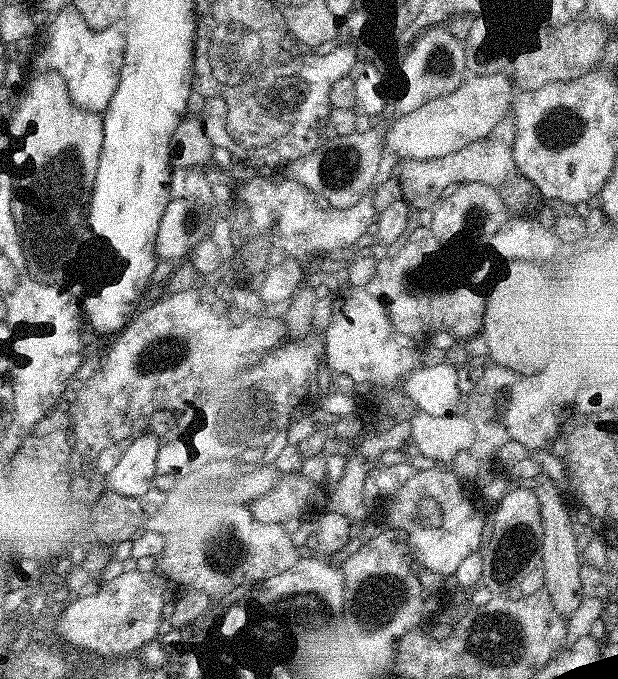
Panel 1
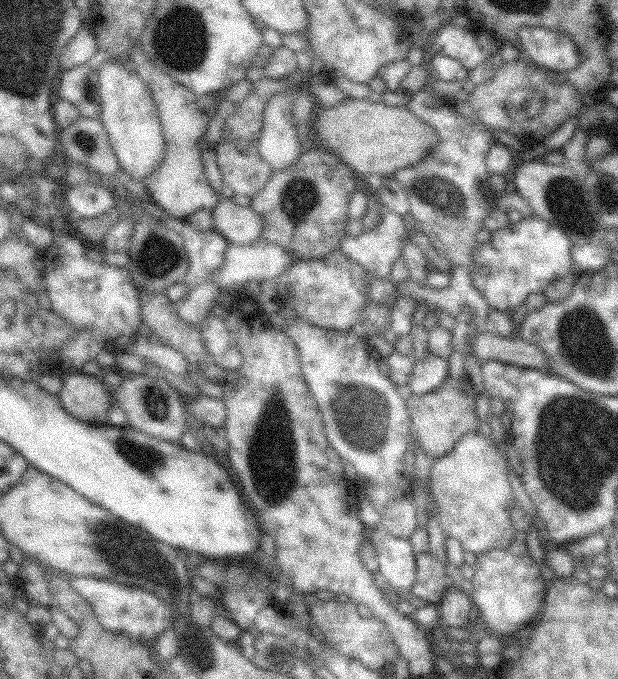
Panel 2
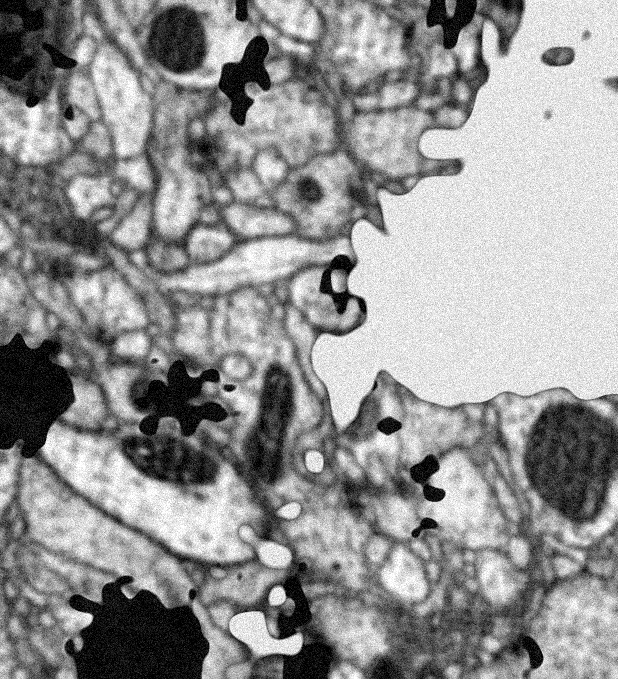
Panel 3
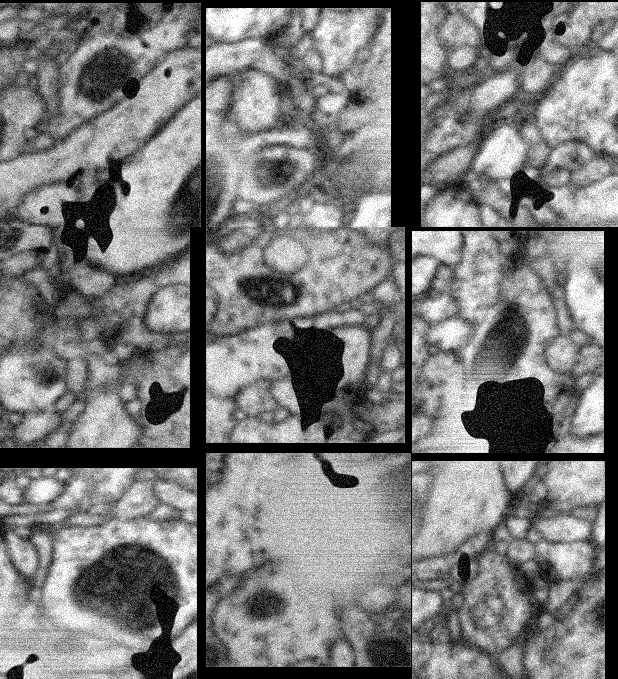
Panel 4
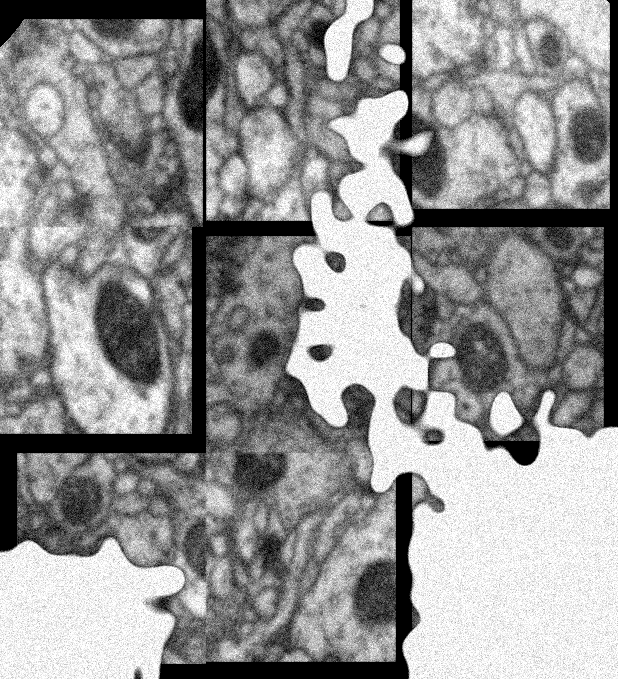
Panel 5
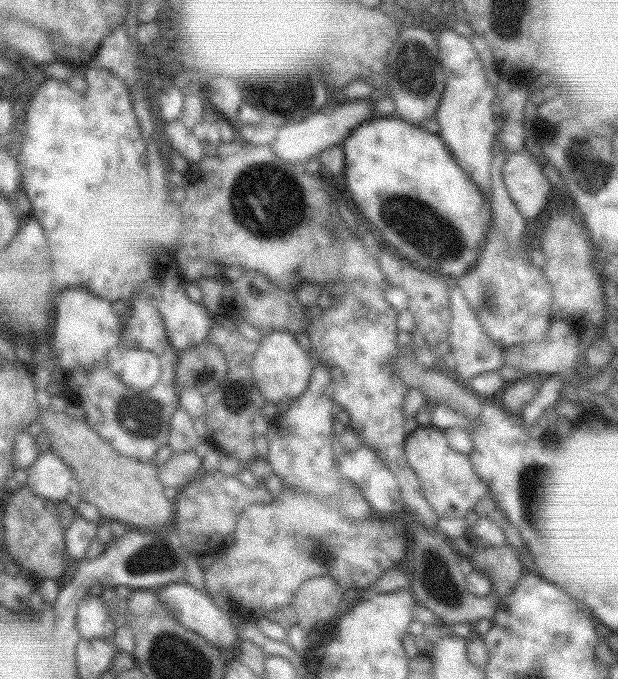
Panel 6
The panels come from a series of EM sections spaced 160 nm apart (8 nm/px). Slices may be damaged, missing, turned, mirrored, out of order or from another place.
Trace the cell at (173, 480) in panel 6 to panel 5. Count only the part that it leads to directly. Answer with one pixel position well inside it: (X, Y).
(454, 282)

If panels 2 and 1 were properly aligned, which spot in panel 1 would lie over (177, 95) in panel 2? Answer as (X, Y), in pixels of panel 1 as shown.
(504, 141)

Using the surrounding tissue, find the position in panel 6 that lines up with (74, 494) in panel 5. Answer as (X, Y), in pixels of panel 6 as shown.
(422, 58)

